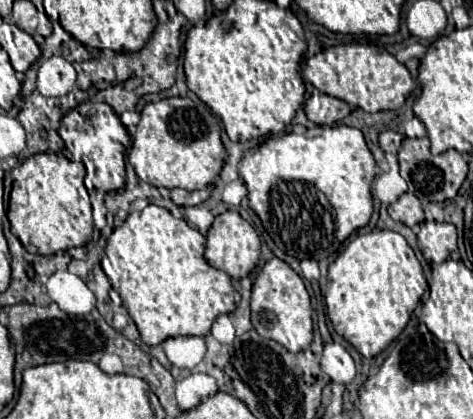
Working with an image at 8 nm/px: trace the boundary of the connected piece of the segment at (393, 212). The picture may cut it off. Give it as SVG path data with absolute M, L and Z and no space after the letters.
M407 192L407 194L399 196L399 200L389 206L389 216L393 220L403 222L405 226L413 228L419 222L423 222L423 208L421 208L421 202L417 200L417 196Z

